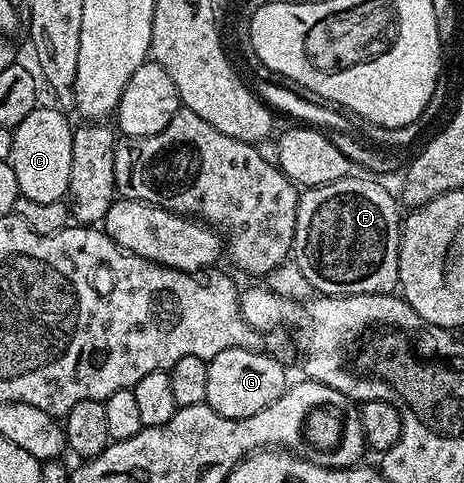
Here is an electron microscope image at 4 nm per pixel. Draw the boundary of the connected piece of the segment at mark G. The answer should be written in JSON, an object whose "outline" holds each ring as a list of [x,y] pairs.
{"outline":[[[240,346],[217,352],[217,356],[213,356],[207,364],[207,405],[213,407],[221,416],[244,418],[253,416],[253,412],[261,412],[261,408],[269,408],[273,400],[280,398],[287,391],[289,379],[282,364],[263,353],[259,350],[246,350]]]}

